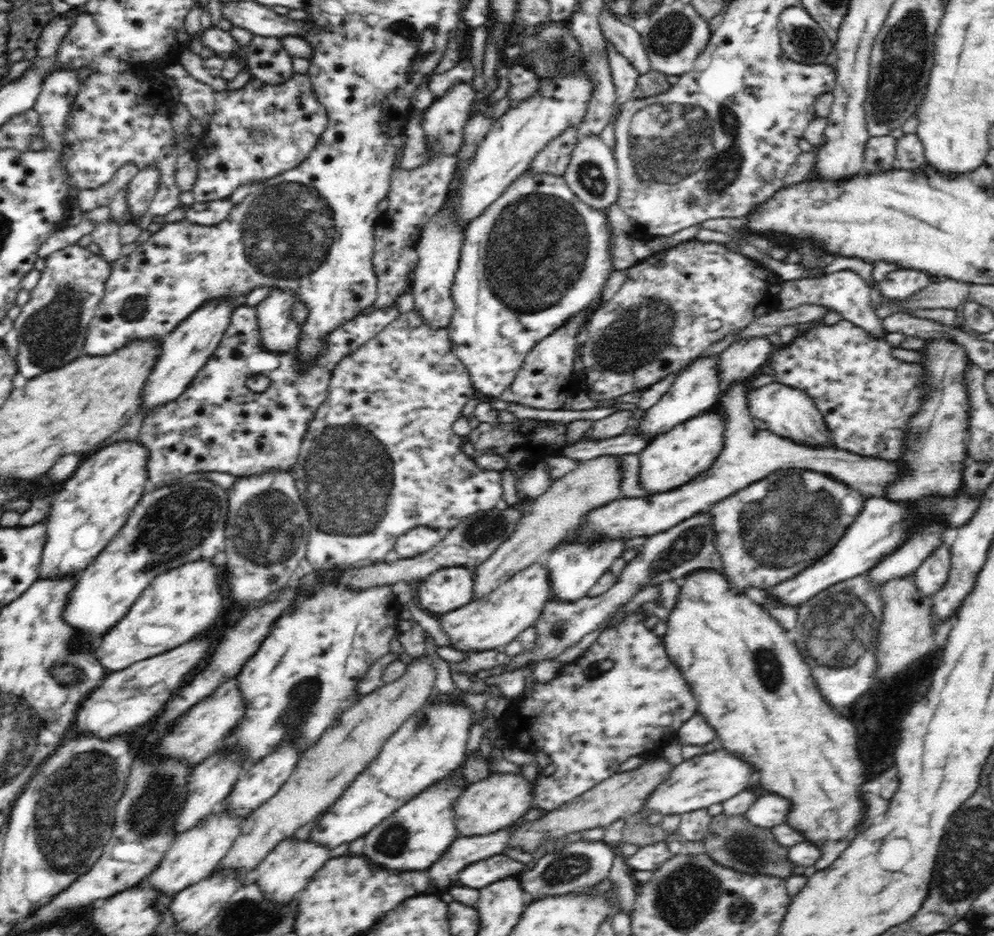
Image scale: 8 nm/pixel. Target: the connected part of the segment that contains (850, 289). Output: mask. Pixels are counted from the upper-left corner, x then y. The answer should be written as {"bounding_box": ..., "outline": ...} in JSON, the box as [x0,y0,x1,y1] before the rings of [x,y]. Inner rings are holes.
{"bounding_box":[778,270,885,337],"outline":[[[841,270],[825,273],[819,277],[806,277],[783,282],[780,292],[778,310],[790,310],[802,304],[817,304],[829,310],[836,311],[842,318],[863,328],[874,337],[885,337],[885,330],[876,311],[870,305],[871,288],[855,271]]]}

